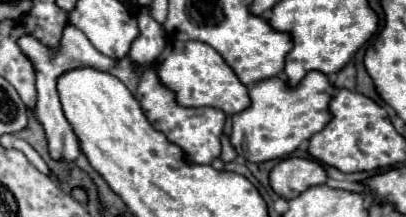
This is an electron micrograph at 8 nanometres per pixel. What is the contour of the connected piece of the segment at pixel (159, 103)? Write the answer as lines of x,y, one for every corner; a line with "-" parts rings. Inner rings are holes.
147,69
141,77
141,83
137,87
135,93
137,101
141,103
143,113
147,115
149,123
165,133
169,137
169,141
177,143
183,153
185,159
191,163
211,163
213,159
217,159
221,155
221,133
223,133
223,123
225,123
225,113
213,107
181,107
175,103
175,95
173,91
169,91
167,87
163,87
157,79
157,75

